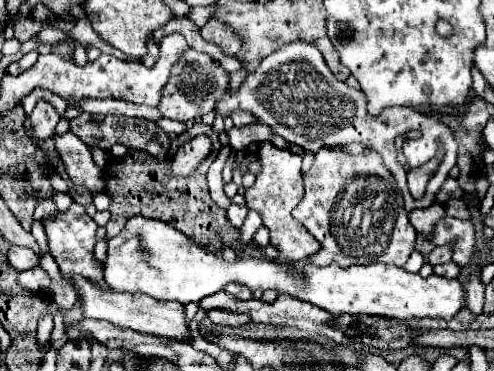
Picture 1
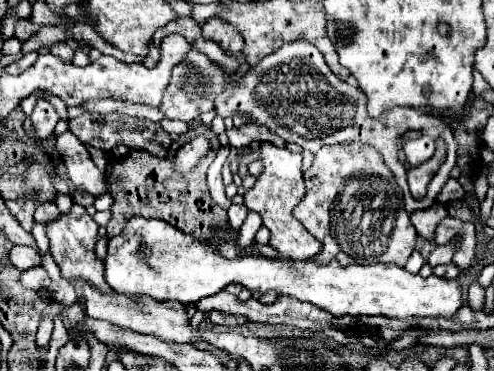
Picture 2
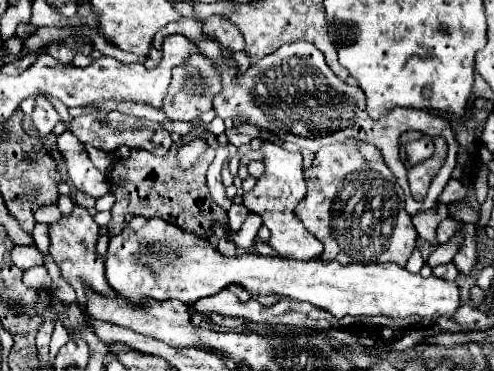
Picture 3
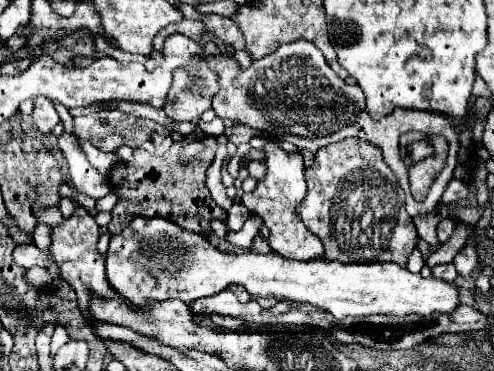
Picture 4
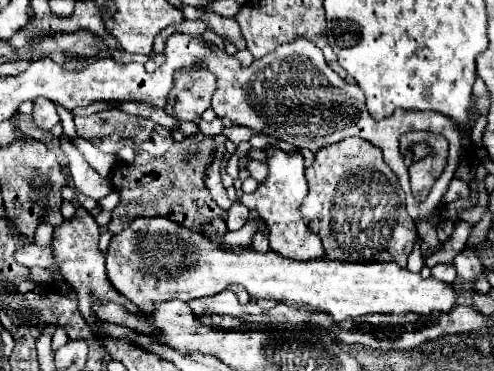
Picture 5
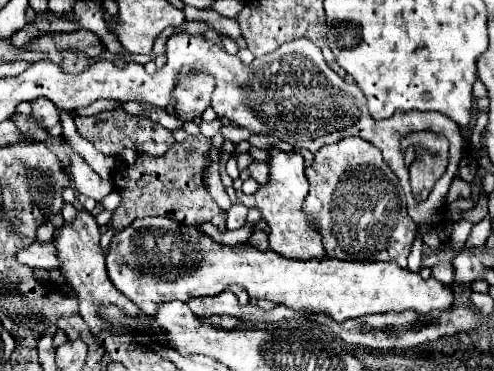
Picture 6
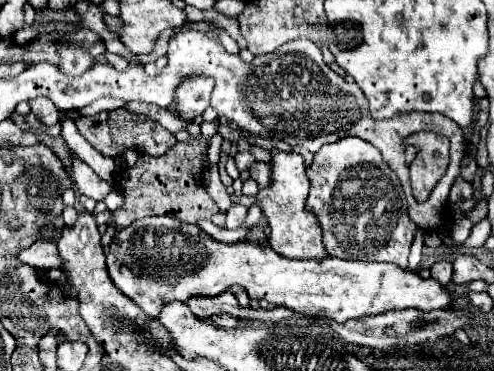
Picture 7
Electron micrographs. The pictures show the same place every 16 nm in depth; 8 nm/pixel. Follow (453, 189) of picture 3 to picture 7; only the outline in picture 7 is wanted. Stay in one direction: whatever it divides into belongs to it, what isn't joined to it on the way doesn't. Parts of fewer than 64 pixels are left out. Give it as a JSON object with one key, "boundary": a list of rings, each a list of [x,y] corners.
{"boundary":[[[458,178],[458,180],[454,182],[454,186],[452,186],[452,190],[450,190],[448,202],[454,204],[454,202],[460,202],[460,200],[468,200],[468,198],[472,198],[472,194],[474,194],[472,184],[466,182],[466,180],[462,180],[462,178]]]}

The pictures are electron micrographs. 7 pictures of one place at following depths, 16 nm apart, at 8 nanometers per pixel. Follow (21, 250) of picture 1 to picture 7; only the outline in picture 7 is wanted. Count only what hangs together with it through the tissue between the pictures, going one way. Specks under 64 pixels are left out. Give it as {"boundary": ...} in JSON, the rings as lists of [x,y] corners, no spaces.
{"boundary":[[[38,240],[30,248],[20,252],[20,260],[34,268],[60,268],[62,260],[58,248],[50,240]]]}

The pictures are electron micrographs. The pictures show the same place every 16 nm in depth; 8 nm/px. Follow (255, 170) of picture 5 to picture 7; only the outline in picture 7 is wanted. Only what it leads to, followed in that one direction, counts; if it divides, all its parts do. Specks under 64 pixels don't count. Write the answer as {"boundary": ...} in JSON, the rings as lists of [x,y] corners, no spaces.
{"boundary":[[[256,161],[256,164],[249,168],[250,176],[252,180],[256,180],[259,188],[268,186],[271,182],[271,168],[268,162]]]}

